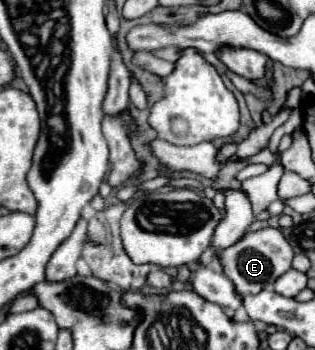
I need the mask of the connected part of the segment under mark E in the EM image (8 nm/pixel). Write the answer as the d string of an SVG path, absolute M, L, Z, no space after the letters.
M264 228L258 232L246 232L238 244L232 244L218 256L222 272L232 280L238 294L258 294L262 290L270 290L278 276L290 270L295 252L280 228Z

